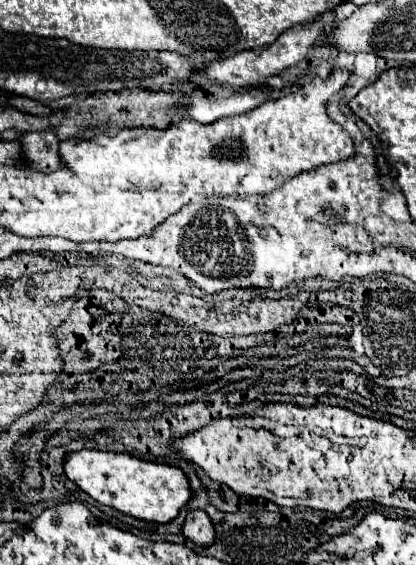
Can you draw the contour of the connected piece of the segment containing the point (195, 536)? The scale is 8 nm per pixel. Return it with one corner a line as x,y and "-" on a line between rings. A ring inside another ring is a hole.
201,509
187,511
185,523
183,523
183,535
197,545
211,545
215,539
215,533
213,533
213,523
207,517
207,513

